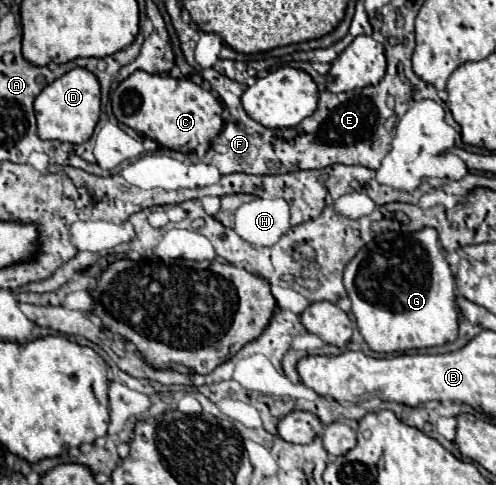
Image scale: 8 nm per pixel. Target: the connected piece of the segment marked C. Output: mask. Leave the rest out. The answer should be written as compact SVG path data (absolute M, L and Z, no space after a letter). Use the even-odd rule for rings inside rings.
M135 71L115 89L113 97L115 117L133 127L143 137L155 139L161 147L175 149L181 153L191 153L201 143L209 143L223 129L223 105L205 87L193 83L191 79L173 79L171 75L153 75L147 71Z

